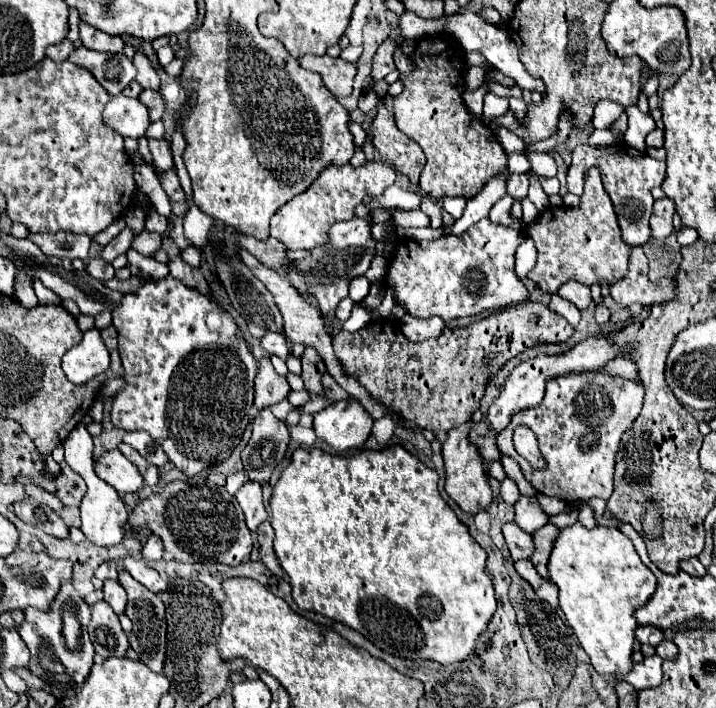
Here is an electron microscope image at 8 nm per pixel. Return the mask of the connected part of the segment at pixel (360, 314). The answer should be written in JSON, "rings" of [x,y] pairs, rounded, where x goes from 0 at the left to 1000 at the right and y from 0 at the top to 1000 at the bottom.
{"rings":[[[496,428],[487,451],[478,456],[478,465],[490,470],[497,469],[511,460],[517,451],[518,442]]]}

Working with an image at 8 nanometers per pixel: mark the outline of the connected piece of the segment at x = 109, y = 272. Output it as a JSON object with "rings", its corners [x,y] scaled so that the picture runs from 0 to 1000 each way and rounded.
{"rings":[[[128,363],[123,371],[120,371],[120,383],[131,391],[131,394],[140,394],[140,397],[148,397],[148,394],[156,394],[159,391],[159,377],[154,371],[148,371],[142,363]]]}

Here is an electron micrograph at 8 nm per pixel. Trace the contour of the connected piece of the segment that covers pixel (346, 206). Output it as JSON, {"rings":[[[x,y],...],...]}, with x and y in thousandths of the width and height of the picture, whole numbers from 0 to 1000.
{"rings":[[[514,227],[500,239],[492,233],[461,233],[447,244],[430,270],[419,273],[419,278],[402,284],[383,301],[377,332],[385,335],[399,352],[436,352],[441,346],[453,346],[458,338],[458,323],[466,315],[489,309],[494,292],[506,287],[508,275],[531,278],[534,270],[550,258],[550,253],[553,242],[542,230]]]}

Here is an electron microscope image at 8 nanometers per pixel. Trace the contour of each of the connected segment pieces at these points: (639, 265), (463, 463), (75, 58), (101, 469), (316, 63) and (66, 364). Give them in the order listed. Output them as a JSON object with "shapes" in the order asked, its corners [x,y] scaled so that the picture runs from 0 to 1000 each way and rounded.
{"shapes":[[[[883,352],[877,391],[872,391],[869,397],[863,397],[860,403],[852,405],[855,422],[869,434],[880,434],[885,428],[897,428],[897,431],[930,428],[944,419],[944,397],[941,394],[925,391],[913,403],[905,397],[902,388],[905,388],[905,366],[899,363],[899,357],[894,352]]],[[[662,581],[659,595],[642,606],[631,606],[623,617],[623,623],[617,626],[617,645],[620,645],[620,657],[623,657],[623,696],[640,710],[640,716],[648,725],[665,727],[673,719],[682,719],[687,710],[687,691],[682,685],[682,674],[676,665],[676,654],[673,645],[668,640],[668,634],[654,623],[654,606],[659,597],[665,597],[668,592],[673,592],[670,581]]],[[[112,66],[95,86],[123,97],[154,134],[168,134],[190,109],[190,95],[173,75],[134,75]]],[[[165,634],[142,640],[131,651],[131,662],[134,662],[134,671],[140,671],[165,696],[187,696],[201,685],[190,657],[179,651]]],[[[422,78],[416,89],[450,109],[453,123],[466,137],[486,137],[492,131],[492,112],[497,106],[497,92],[461,78]]],[[[137,465],[120,468],[115,484],[101,490],[87,504],[87,521],[92,532],[106,544],[120,541],[123,535],[145,527],[151,516],[154,516],[154,504]]]]}

